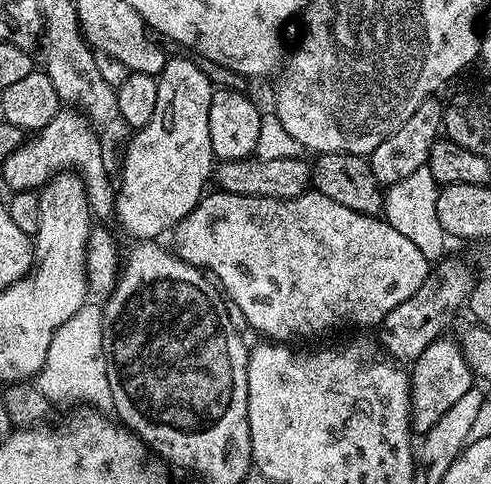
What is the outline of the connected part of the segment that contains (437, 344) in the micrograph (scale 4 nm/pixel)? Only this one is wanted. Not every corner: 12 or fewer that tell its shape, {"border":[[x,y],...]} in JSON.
{"border":[[458,341],[416,358],[411,428],[426,436],[473,386]]}

